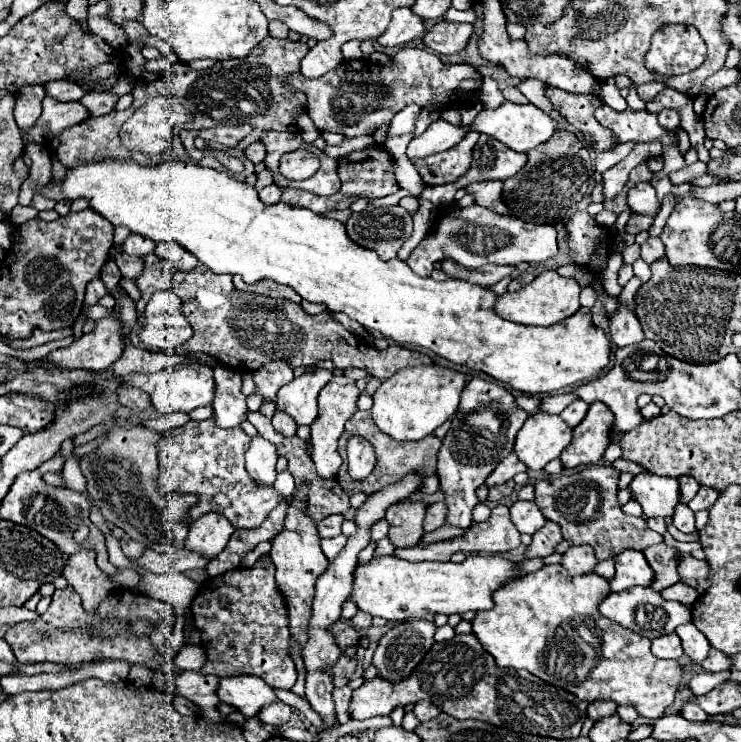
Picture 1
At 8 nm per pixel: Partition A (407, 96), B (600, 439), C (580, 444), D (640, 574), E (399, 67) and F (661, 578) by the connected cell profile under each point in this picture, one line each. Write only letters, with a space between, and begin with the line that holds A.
A E
B C
D
F

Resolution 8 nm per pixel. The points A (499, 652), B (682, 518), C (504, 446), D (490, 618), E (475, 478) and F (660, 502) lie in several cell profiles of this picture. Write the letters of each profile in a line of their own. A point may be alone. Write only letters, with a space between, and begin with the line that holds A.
A D
B
C E
F

